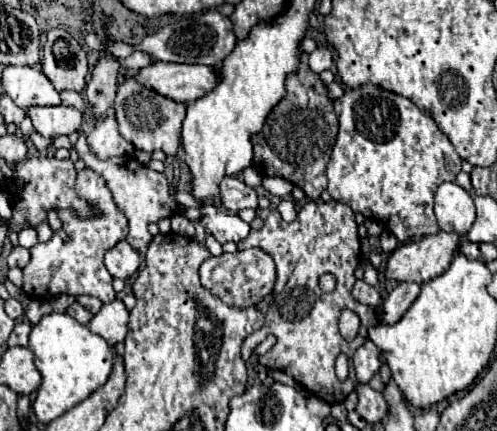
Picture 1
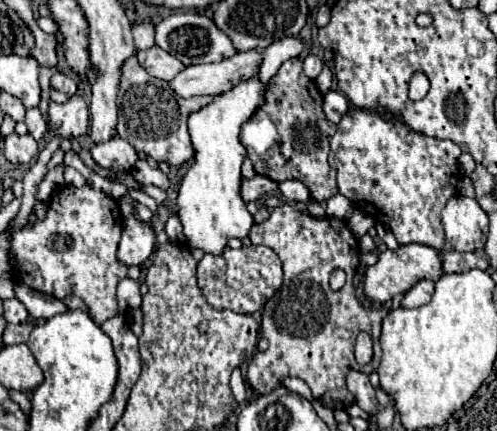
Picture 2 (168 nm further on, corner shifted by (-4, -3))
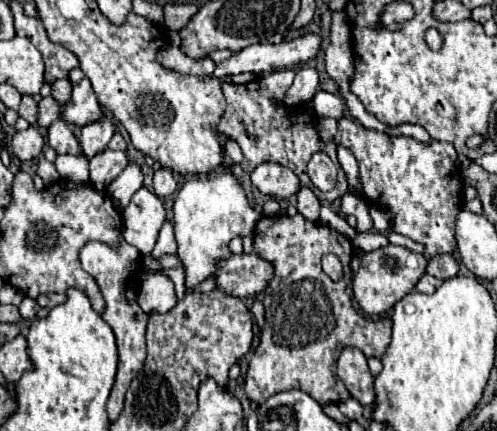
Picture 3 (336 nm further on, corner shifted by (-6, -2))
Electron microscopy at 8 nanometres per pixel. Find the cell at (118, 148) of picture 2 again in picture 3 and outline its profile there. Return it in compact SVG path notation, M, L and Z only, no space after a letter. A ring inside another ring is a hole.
M103 150L95 154L91 160L91 184L95 188L105 188L107 182L115 180L121 170L129 164L129 156L125 152L115 152L115 150Z

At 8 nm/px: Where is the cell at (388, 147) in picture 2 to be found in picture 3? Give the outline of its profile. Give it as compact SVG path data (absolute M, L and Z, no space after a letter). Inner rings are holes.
M341 118L335 136L337 142L347 146L361 170L363 198L373 204L387 208L393 216L393 230L425 244L425 254L431 258L441 252L453 252L455 240L455 218L463 208L463 180L457 168L457 152L451 144L435 140L433 144L421 144L405 136L387 136L375 130L367 130L361 124Z

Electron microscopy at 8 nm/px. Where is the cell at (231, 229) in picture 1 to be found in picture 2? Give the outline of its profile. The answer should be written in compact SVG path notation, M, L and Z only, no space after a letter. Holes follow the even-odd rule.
M253 75L247 81L241 81L231 91L217 95L207 107L189 115L189 135L193 143L193 165L181 181L177 211L183 225L185 239L191 249L203 249L205 253L221 253L227 245L227 239L243 239L253 227L253 217L249 215L241 195L241 165L247 157L247 149L239 141L239 131L245 121L253 117L257 107L265 103L265 91L269 89L267 81L261 81Z

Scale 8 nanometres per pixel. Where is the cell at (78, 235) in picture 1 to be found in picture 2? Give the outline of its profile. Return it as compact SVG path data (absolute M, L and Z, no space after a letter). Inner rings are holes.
M91 185L79 189L63 187L53 193L45 221L37 221L31 231L23 227L13 233L9 255L13 265L17 265L17 277L25 285L57 299L63 299L69 293L81 297L87 303L93 321L101 325L117 313L115 289L127 275L127 267L115 257L121 227L121 211L115 199Z

